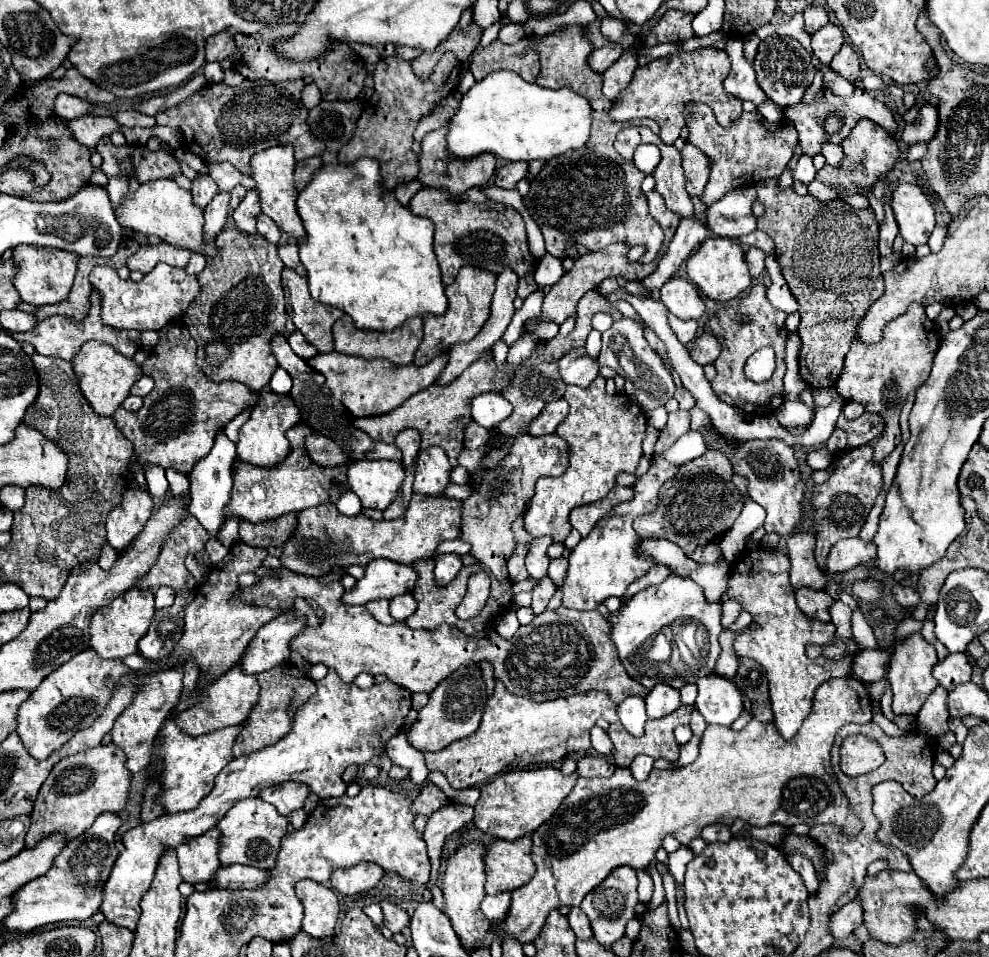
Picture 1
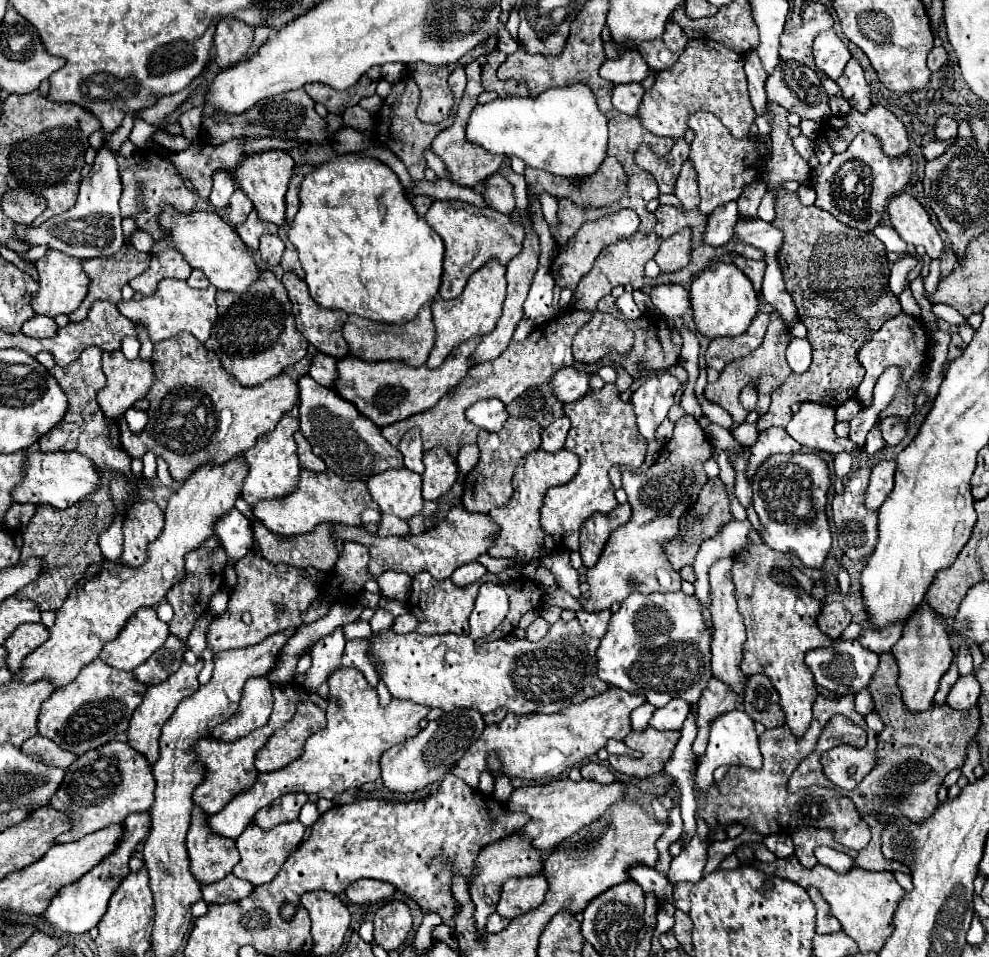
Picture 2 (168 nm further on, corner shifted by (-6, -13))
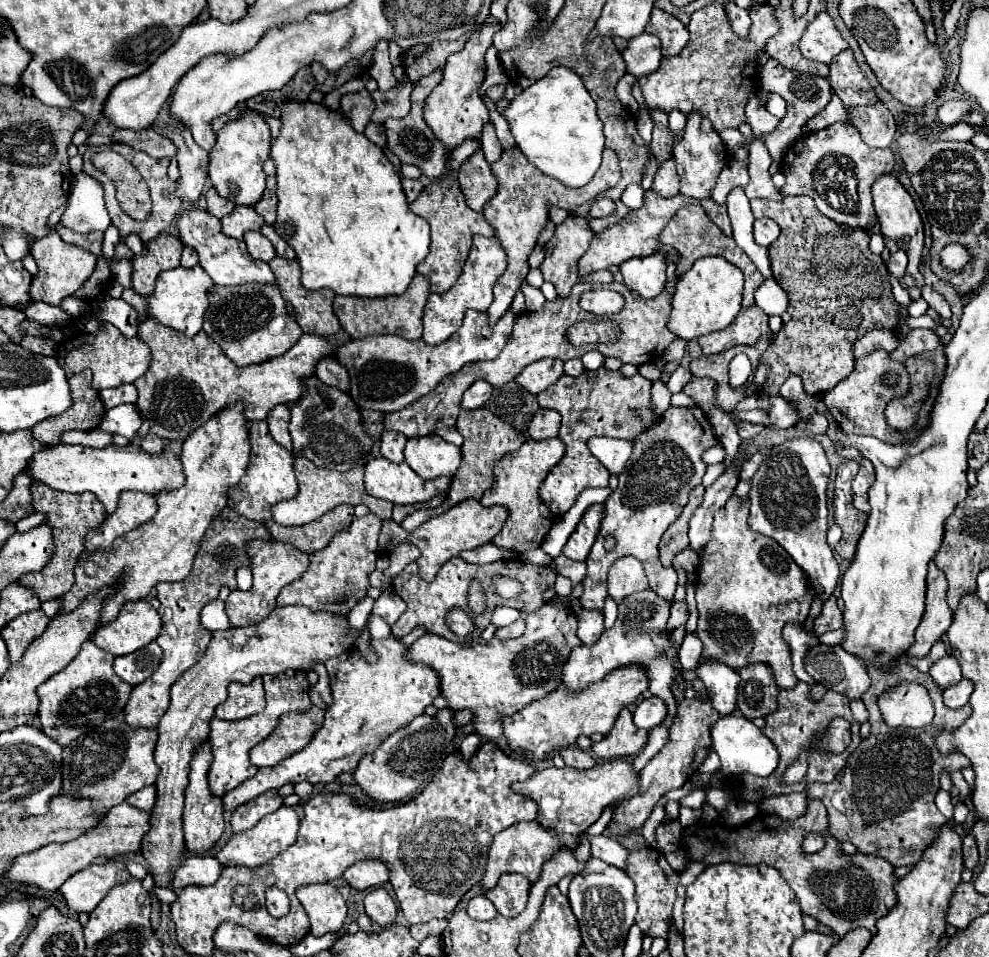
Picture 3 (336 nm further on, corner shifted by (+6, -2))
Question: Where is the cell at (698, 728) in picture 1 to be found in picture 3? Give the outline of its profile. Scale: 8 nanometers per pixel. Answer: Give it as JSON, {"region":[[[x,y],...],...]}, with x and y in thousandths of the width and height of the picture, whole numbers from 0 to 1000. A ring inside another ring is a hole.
{"region":[[[654,729],[654,731],[648,731],[644,742],[640,744],[640,750],[642,750],[642,759],[646,761],[652,761],[652,763],[658,763],[660,759],[666,759],[674,748],[674,738],[668,729]]]}

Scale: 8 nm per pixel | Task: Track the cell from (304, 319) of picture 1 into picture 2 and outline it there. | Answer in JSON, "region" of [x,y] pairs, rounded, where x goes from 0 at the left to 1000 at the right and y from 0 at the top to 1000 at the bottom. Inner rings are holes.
{"region":[[[290,283],[286,289],[284,289],[284,296],[288,298],[290,306],[292,306],[292,312],[296,317],[296,331],[298,331],[298,338],[300,338],[300,344],[310,352],[310,356],[325,369],[329,371],[335,371],[339,375],[347,375],[351,373],[353,369],[353,363],[351,363],[351,356],[347,354],[345,350],[345,344],[351,335],[351,327],[347,325],[335,325],[335,323],[327,323],[325,319],[321,319],[314,308],[312,308],[312,302],[310,302],[310,296],[306,292],[300,289],[300,285],[296,283]]]}

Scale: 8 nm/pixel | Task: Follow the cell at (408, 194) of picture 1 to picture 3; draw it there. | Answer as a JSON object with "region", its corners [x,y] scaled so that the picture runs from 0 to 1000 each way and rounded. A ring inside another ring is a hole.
{"region":[[[407,188],[407,199],[410,199],[410,205],[412,205],[412,211],[418,211],[418,209],[422,209],[422,205],[426,203],[426,199],[428,199],[428,192],[426,192],[426,188]]]}

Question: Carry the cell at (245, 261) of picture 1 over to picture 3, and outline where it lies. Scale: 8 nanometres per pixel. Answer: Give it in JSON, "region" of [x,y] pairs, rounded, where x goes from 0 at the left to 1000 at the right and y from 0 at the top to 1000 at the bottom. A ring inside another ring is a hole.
{"region":[[[244,297],[215,299],[211,303],[211,322],[207,326],[205,345],[223,362],[223,366],[240,380],[264,380],[290,368],[306,349],[304,341],[290,328],[280,297]]]}

